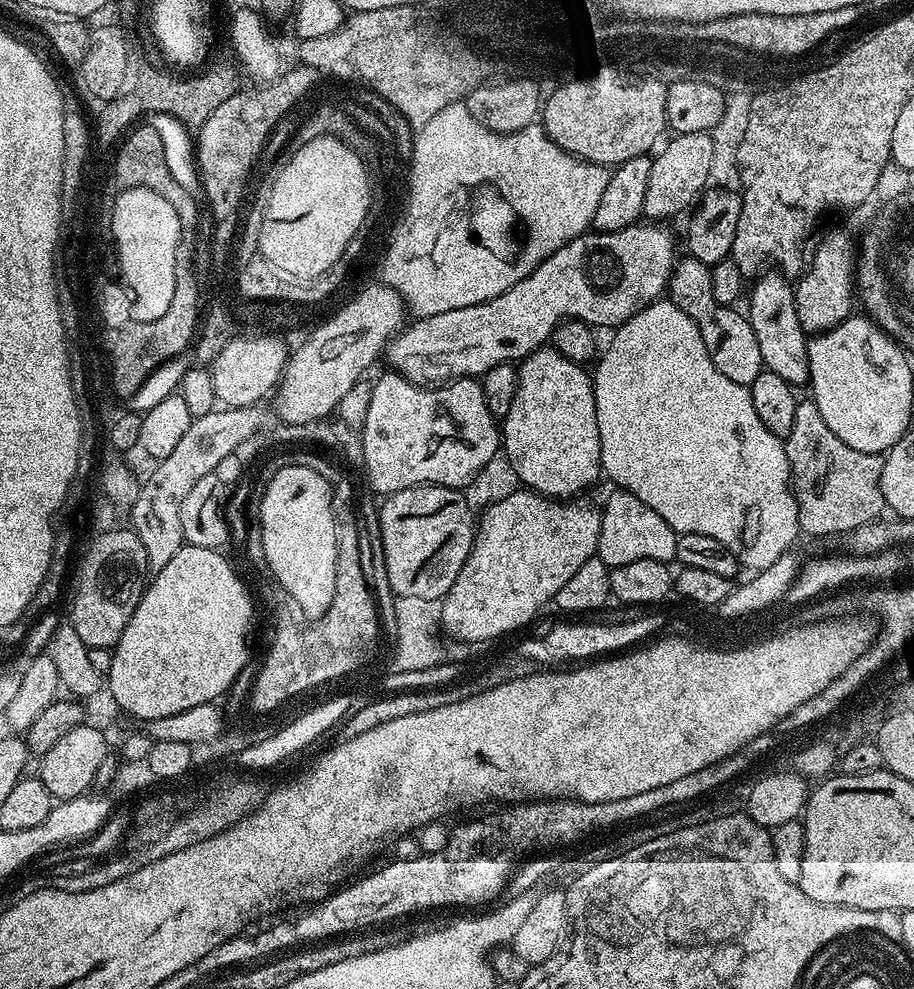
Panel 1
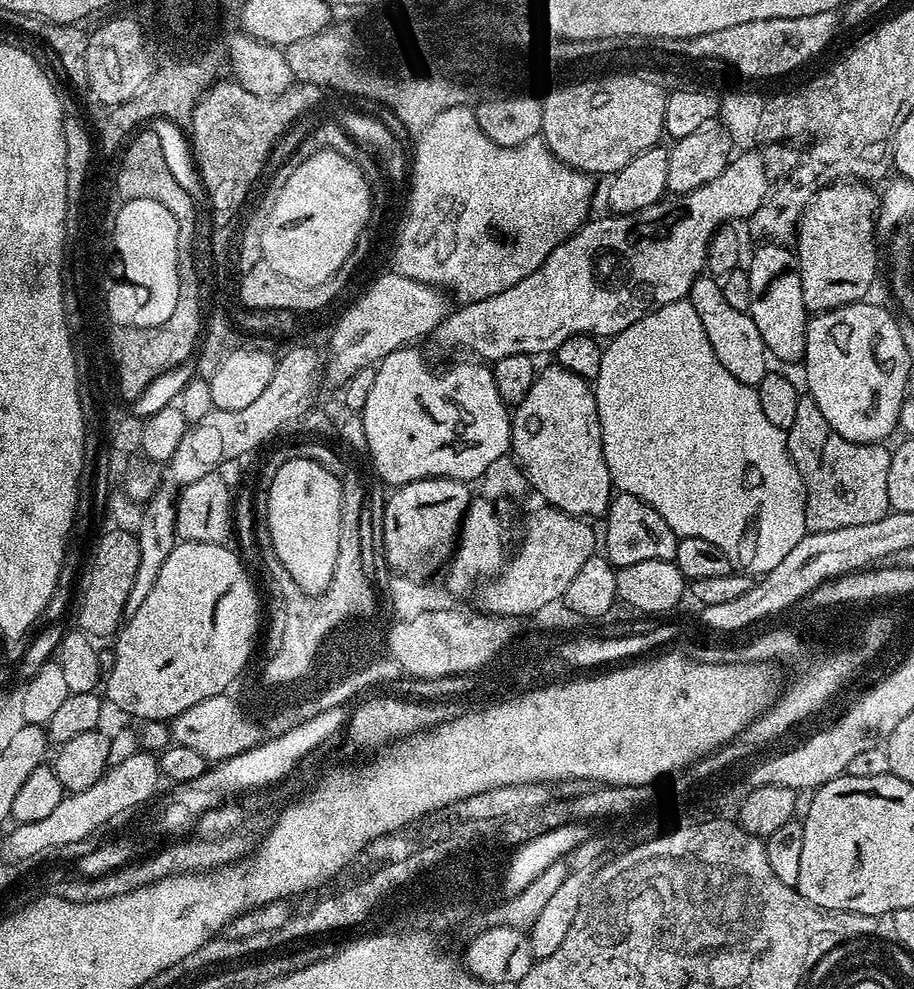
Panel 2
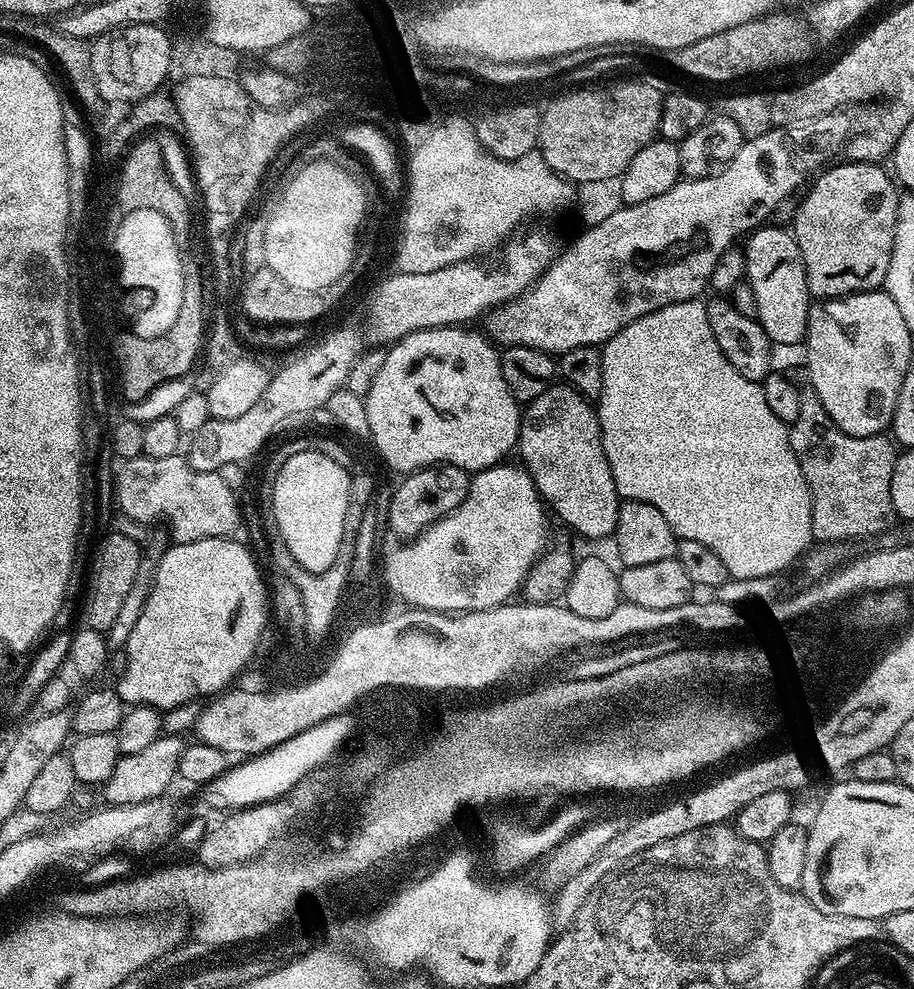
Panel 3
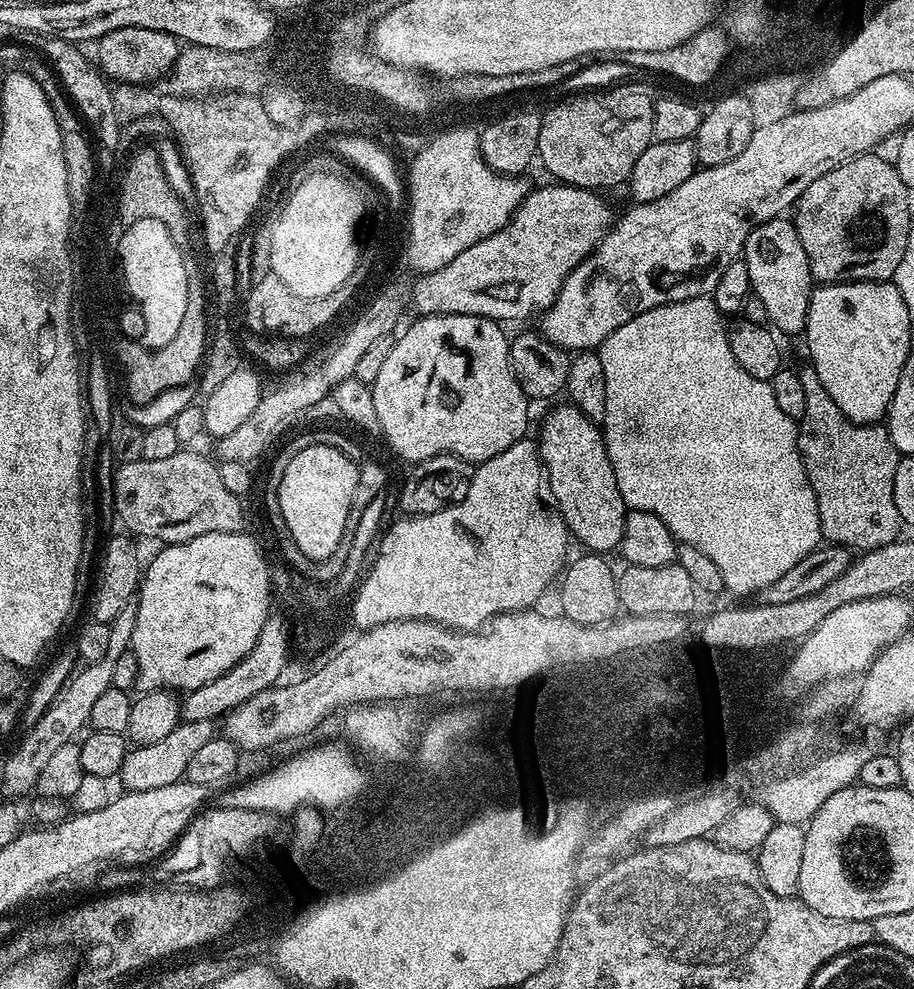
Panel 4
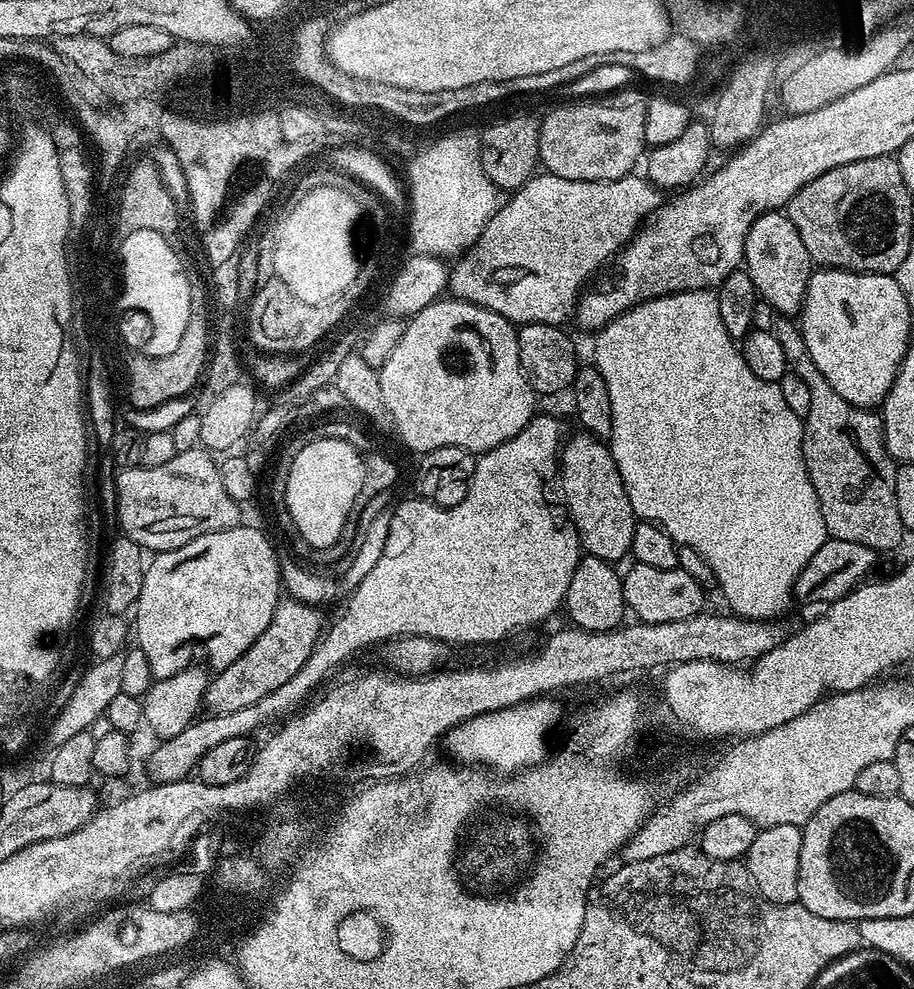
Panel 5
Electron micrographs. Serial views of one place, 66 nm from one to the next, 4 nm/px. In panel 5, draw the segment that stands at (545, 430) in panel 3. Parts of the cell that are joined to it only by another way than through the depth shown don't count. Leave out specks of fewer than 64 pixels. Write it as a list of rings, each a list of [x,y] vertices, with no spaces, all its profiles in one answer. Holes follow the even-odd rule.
[[[583,430],[577,433],[577,436],[569,435],[566,443],[561,447],[558,487],[564,503],[568,506],[568,515],[574,522],[576,533],[580,536],[583,551],[594,558],[617,562],[616,560],[622,559],[623,556],[627,557],[631,553],[634,530],[638,521],[630,506],[630,498],[622,486],[622,474],[618,474],[618,466],[612,457],[611,447],[605,441],[589,436]]]

